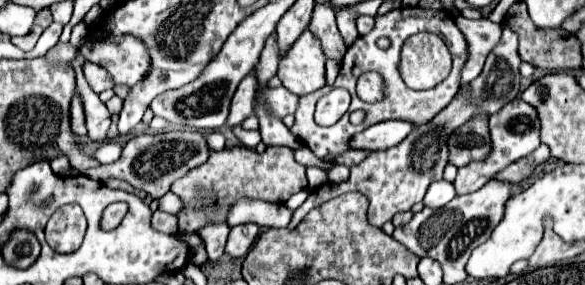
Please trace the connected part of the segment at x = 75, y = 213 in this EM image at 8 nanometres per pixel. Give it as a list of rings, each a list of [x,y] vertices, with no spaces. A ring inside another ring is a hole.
[[[67,204],[59,207],[44,233],[46,241],[58,253],[71,253],[83,243],[83,235],[87,229],[85,213],[77,204]]]

